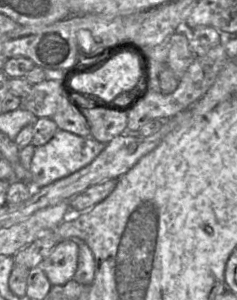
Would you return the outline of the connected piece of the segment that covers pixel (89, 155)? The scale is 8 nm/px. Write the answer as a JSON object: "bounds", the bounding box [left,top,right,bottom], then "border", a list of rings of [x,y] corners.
{"bounds":[19,128,105,188],"border":[[[58,128],[48,143],[38,147],[30,143],[20,149],[19,159],[22,166],[31,172],[30,185],[33,188],[40,188],[87,166],[103,151],[105,146],[104,143],[91,136],[83,137]]]}

